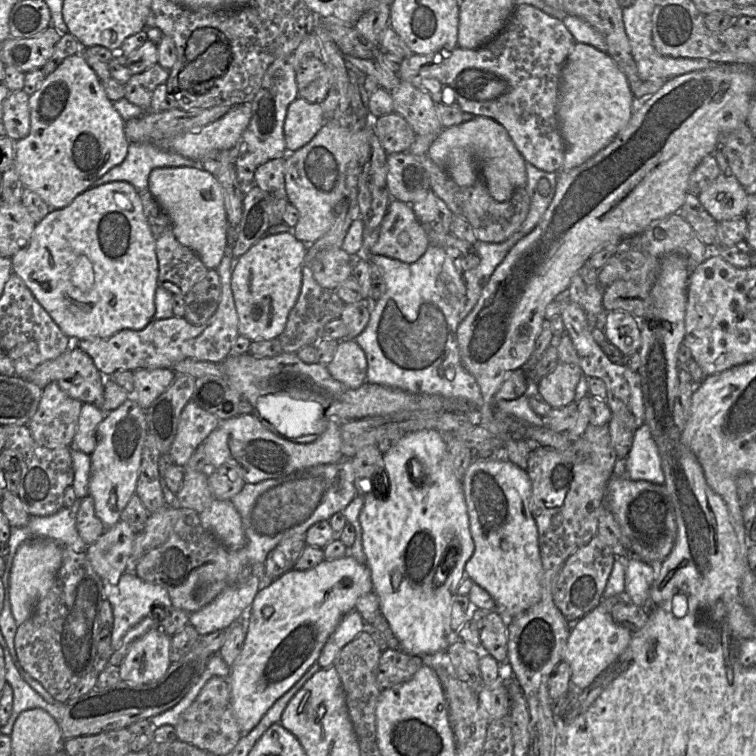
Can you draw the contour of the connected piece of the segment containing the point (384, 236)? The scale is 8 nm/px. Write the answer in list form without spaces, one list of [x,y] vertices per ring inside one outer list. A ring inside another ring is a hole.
[[[391,199],[379,228],[372,254],[414,263],[427,250],[429,240],[411,205]]]

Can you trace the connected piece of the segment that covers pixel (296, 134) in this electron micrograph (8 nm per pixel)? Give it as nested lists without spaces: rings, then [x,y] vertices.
[[[298,97],[289,106],[284,122],[287,153],[306,145],[322,128],[325,116],[321,104]]]

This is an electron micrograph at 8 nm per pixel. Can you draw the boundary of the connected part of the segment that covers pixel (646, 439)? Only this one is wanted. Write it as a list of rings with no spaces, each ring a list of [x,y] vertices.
[[[643,424],[634,431],[633,442],[625,458],[625,476],[631,480],[645,480],[664,484],[665,477],[661,459],[650,428]]]

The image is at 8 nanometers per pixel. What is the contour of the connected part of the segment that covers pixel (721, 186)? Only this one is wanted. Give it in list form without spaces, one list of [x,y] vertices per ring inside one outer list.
[[[720,173],[697,197],[704,209],[721,222],[746,217],[749,191],[735,177]]]

